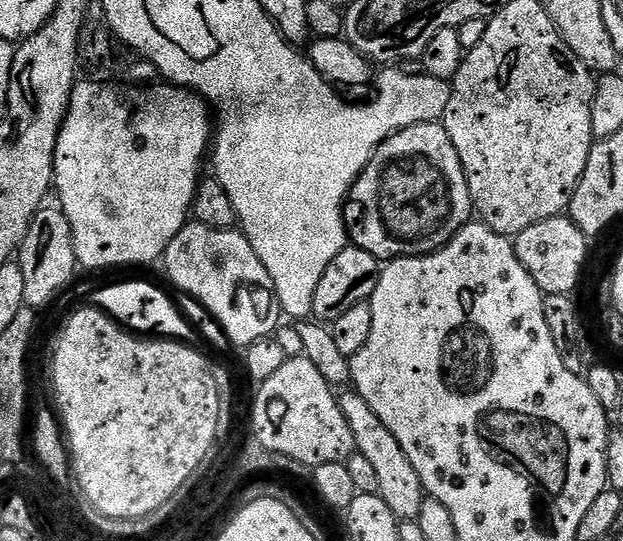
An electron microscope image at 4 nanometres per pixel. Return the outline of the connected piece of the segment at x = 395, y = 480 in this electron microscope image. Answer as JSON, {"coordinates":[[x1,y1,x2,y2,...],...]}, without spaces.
{"coordinates":[[345,390,339,396,341,409,351,426,353,435,353,447,356,452,363,454,371,462,371,467,376,471,379,477,379,490,377,495,391,506,391,514,397,516,398,521,413,522,416,521,419,510,423,502,427,499,427,493,424,486,421,485,419,474,415,474,415,466,411,466,411,458,403,454,403,446,399,446,399,441,395,439,395,434,383,426,379,414,363,402,363,398,355,390]]}

